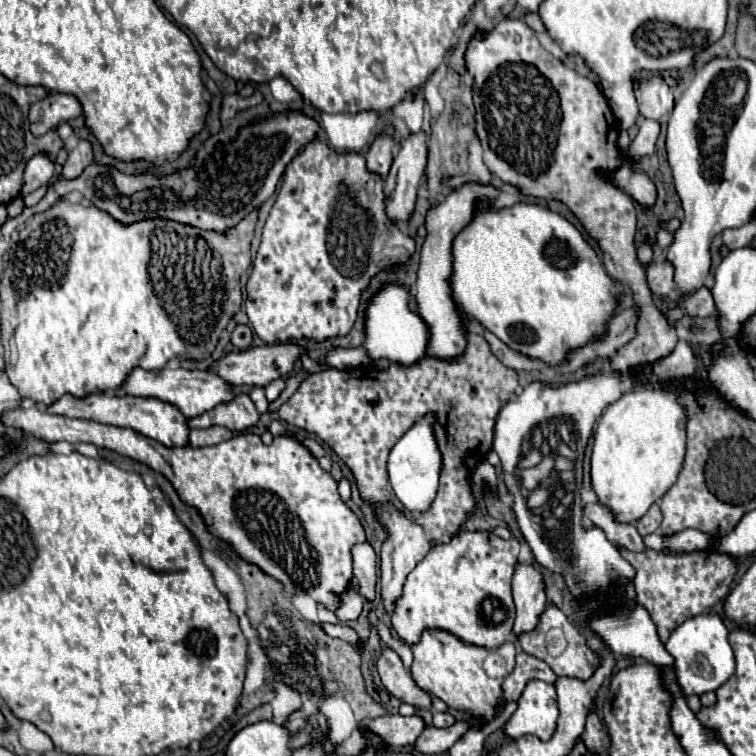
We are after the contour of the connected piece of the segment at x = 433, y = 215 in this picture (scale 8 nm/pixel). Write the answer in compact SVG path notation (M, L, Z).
M464 183L460 189L450 191L440 203L432 205L426 211L426 239L420 249L420 269L418 269L418 281L416 281L416 301L418 301L418 313L426 321L430 329L430 345L428 355L438 359L452 359L460 355L466 347L466 331L462 329L466 319L456 309L452 295L450 295L450 273L452 273L452 241L466 227L474 215L474 205L478 199L494 201L494 197L500 193L500 189L494 183Z

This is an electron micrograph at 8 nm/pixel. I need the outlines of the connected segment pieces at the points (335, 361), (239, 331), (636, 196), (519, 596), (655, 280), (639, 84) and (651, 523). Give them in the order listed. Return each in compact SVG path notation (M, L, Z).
M334 347L326 353L324 363L334 369L350 369L350 367L362 367L364 363L368 363L368 359L362 347L356 347L356 349Z
M236 325L232 331L232 345L236 349L248 349L252 345L252 329L248 325Z
M618 167L612 171L612 183L622 187L634 201L650 207L656 199L656 187L646 173L636 173L632 167Z
M518 561L512 575L512 593L516 603L514 633L520 635L524 631L532 631L546 607L544 575L534 565Z
M650 263L646 269L646 283L650 291L658 297L666 297L674 291L674 269L670 263Z
M662 77L636 81L634 97L638 101L640 113L646 119L660 119L675 103L674 94Z
M654 503L654 505L646 511L646 515L642 515L642 519L636 521L636 529L638 529L638 533L644 537L644 535L650 535L650 533L656 533L658 527L660 527L660 523L662 523L662 513L660 513L658 503Z

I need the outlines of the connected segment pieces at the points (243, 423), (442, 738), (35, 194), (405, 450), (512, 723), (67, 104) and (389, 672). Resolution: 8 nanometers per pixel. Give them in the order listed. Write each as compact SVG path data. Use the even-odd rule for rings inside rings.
M238 393L230 403L220 403L212 411L206 411L198 417L186 419L190 429L204 429L212 425L220 425L230 429L232 433L240 433L258 421L258 411L248 393Z
M470 717L470 719L462 719L462 721L456 721L452 727L444 727L444 729L438 729L434 725L426 727L422 731L422 735L418 737L418 741L414 743L414 747L426 755L438 755L442 751L448 751L474 723L482 725L484 719L480 717Z
M50 179L50 181L46 183L46 185L43 185L42 187L38 188L36 191L33 191L32 193L26 195L23 198L24 205L26 207L31 207L36 205L45 195L48 187L54 184L54 181L56 181L56 179Z
M426 415L422 421L418 421L406 435L394 445L388 457L388 475L390 475L390 485L396 495L396 499L412 513L422 513L426 511L438 491L438 477L440 477L440 467L442 467L442 455L438 451L434 433L432 433L432 423L434 417Z
M532 679L518 699L518 707L504 725L504 735L510 741L520 739L522 735L536 735L542 741L548 741L556 729L558 703L556 689L550 683Z
M50 93L46 99L34 103L30 107L30 131L34 135L42 135L48 129L58 127L60 123L80 117L82 105L70 93Z
M382 645L382 651L378 655L378 673L380 673L380 679L384 683L384 687L398 699L402 699L404 703L410 703L414 707L424 707L424 709L430 709L430 695L426 691L422 691L412 675L404 669L400 657L388 647L388 645Z

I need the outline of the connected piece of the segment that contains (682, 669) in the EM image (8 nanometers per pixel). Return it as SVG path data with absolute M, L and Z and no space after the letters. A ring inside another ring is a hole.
M704 613L682 623L668 639L666 651L674 657L674 673L682 697L716 691L734 673L734 653L728 645L728 631L718 615Z

